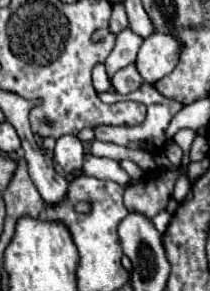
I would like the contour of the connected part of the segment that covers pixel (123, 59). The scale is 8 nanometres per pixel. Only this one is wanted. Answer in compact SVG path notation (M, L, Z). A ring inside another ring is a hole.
M124 29L122 33L118 33L116 37L116 47L112 49L112 53L108 55L108 59L104 61L106 65L106 73L112 77L118 69L130 65L136 61L136 53L142 45L142 37L138 37L136 33L132 33L130 29Z

